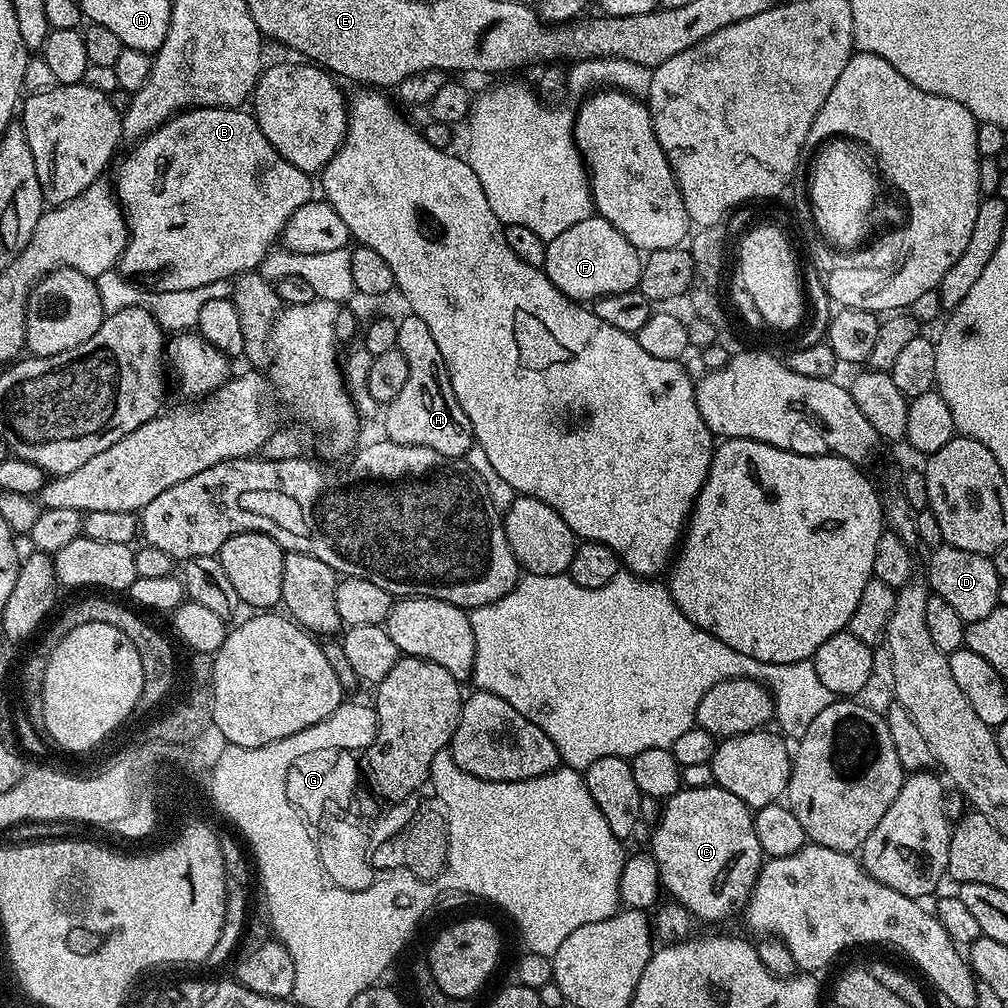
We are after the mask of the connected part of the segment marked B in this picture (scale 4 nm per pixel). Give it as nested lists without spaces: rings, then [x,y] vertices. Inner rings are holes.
[[[243,107],[189,108],[186,112],[177,112],[137,144],[140,145],[137,146],[136,152],[130,153],[125,158],[124,165],[120,168],[120,177],[114,180],[114,191],[128,222],[128,244],[120,256],[118,268],[125,277],[143,282],[154,292],[193,290],[194,287],[206,286],[207,283],[217,282],[218,279],[232,280],[244,272],[259,269],[260,263],[268,256],[270,249],[281,239],[284,227],[290,222],[294,210],[298,210],[298,206],[302,206],[314,196],[313,177],[307,172],[298,170],[294,162],[286,162],[286,158],[282,158],[282,154],[278,154],[278,150],[274,150],[274,146],[266,142],[266,134],[262,134],[256,117]]]

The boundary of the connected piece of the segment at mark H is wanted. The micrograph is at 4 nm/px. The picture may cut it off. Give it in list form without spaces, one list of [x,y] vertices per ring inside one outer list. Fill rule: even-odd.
[[[411,314],[399,317],[396,346],[402,350],[402,354],[406,354],[410,375],[406,377],[406,386],[402,386],[398,398],[383,409],[383,435],[396,444],[426,446],[430,450],[438,450],[438,454],[443,456],[467,457],[468,451],[474,446],[470,418],[466,418],[462,406],[458,406],[448,367],[426,322]]]

